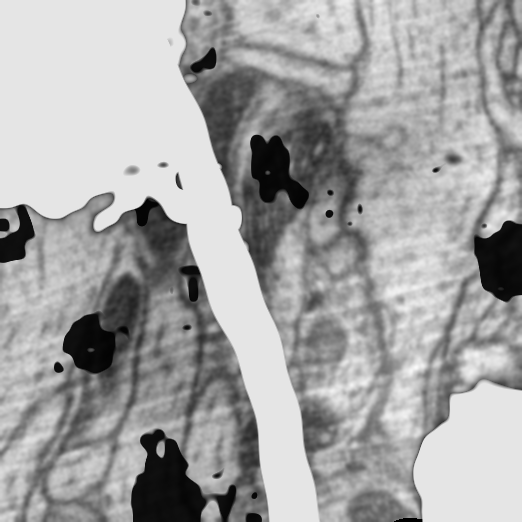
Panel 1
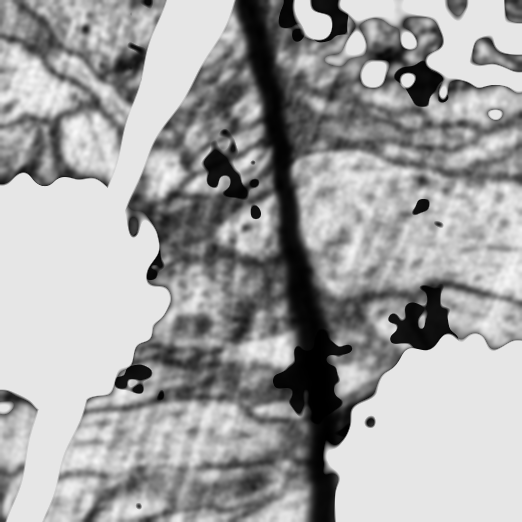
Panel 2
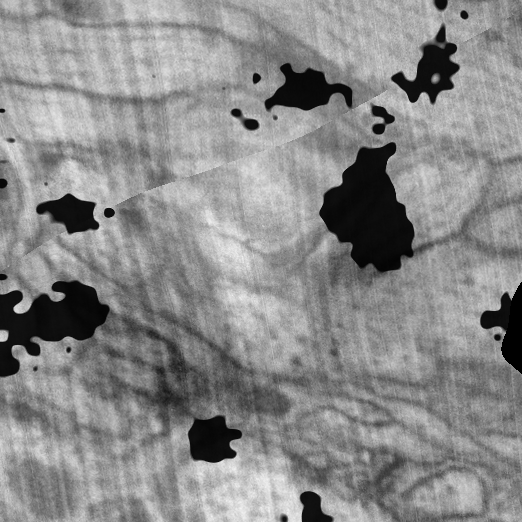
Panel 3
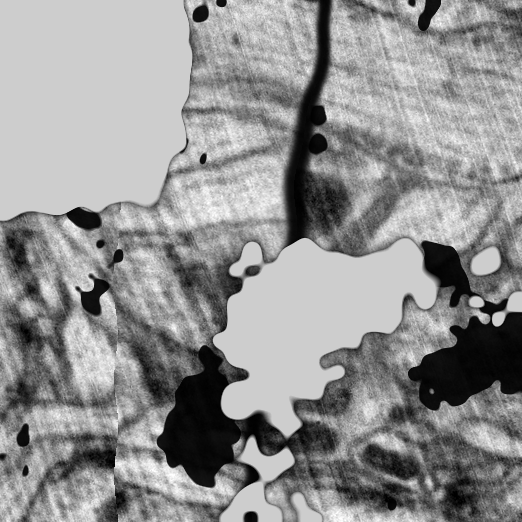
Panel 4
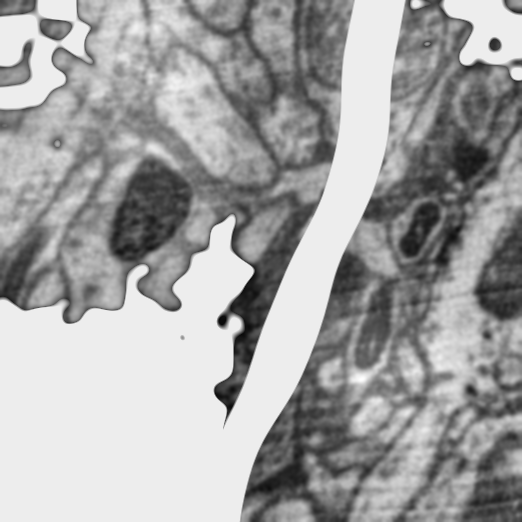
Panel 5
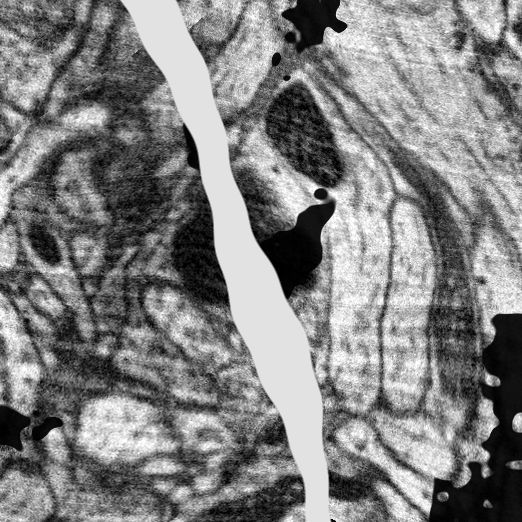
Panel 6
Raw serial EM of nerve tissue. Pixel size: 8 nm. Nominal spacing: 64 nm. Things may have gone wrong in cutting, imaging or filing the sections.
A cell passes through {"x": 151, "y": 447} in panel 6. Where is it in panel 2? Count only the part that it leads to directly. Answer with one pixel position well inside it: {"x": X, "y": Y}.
{"x": 89, "y": 143}

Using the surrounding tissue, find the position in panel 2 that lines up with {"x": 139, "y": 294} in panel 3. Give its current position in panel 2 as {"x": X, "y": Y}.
{"x": 228, "y": 232}

